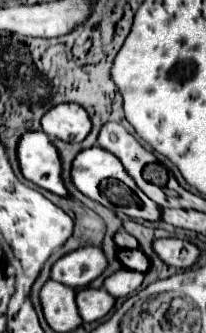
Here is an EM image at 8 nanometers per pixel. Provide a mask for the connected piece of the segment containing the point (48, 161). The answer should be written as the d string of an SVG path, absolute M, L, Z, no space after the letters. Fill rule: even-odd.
M44 131L26 133L20 139L18 161L22 175L28 181L60 197L68 197L68 189L62 181L62 161L58 149L50 143Z

